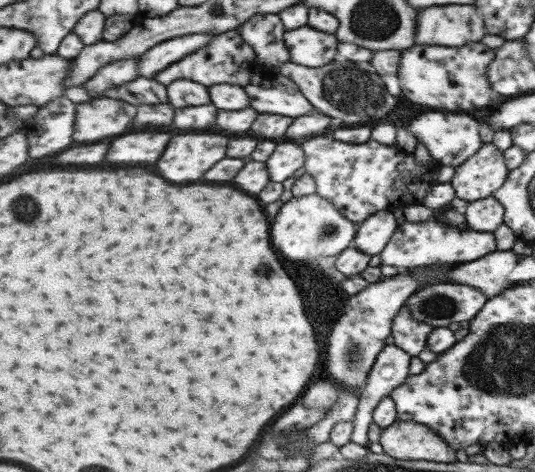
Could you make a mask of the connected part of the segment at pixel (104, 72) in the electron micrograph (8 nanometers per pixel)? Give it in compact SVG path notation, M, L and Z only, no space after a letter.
M123 59L123 61L115 61L107 67L103 67L95 77L92 77L84 84L93 95L103 95L109 89L115 89L127 81L133 81L139 77L139 59Z

